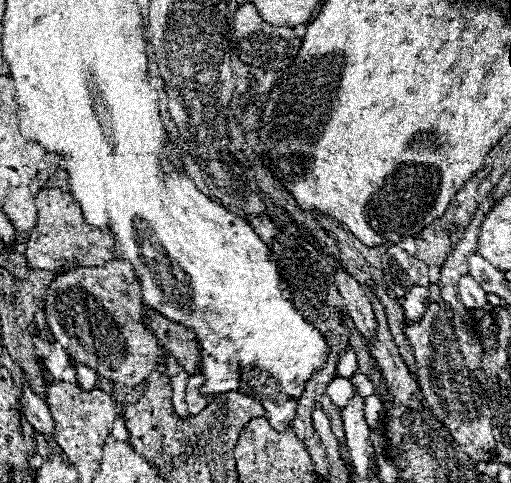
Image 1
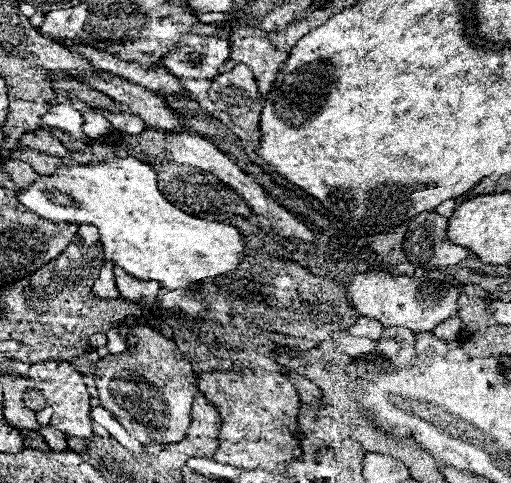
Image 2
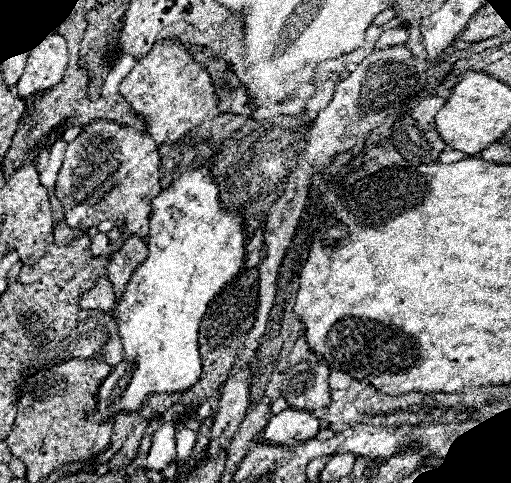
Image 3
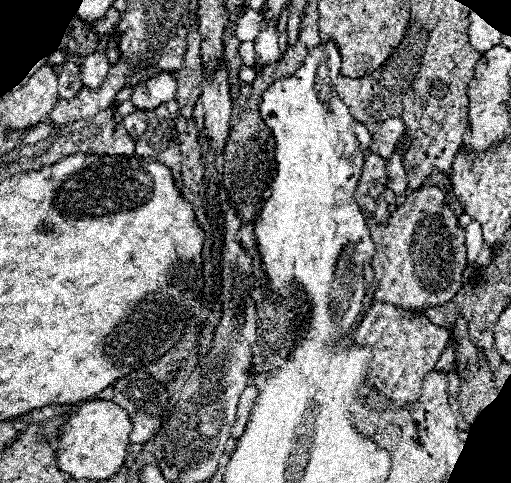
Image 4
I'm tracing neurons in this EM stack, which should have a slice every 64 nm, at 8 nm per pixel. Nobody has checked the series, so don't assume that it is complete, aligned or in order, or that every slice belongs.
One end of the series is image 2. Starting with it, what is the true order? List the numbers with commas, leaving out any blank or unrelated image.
2, 3, 4, 1

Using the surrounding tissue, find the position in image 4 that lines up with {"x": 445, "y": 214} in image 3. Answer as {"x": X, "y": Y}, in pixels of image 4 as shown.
{"x": 89, "y": 337}

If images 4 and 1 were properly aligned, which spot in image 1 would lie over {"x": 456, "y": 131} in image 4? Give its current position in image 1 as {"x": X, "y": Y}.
{"x": 147, "y": 446}

